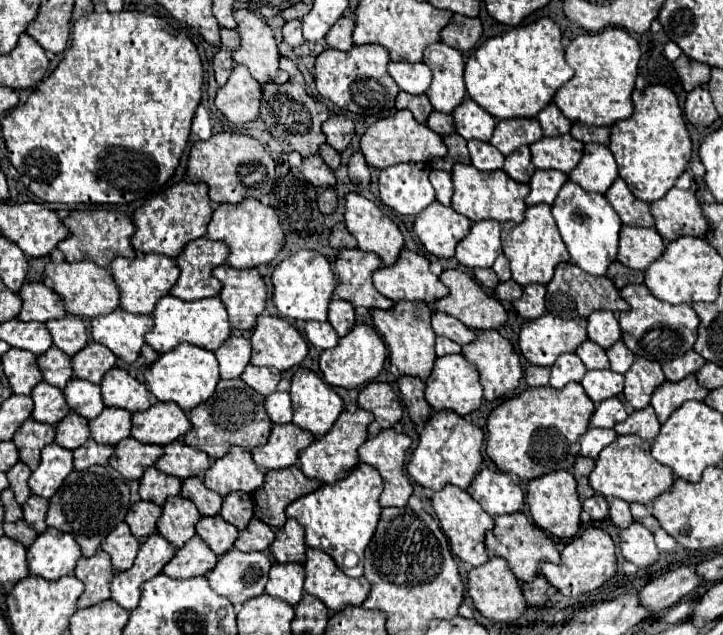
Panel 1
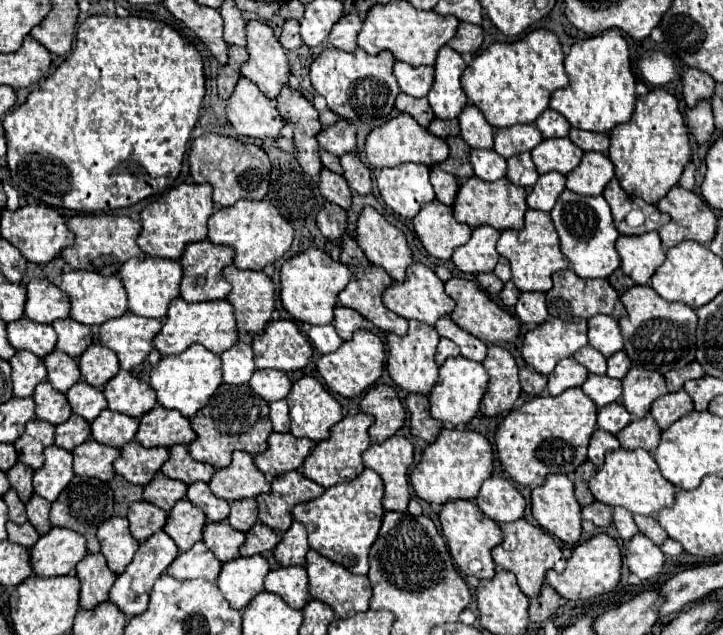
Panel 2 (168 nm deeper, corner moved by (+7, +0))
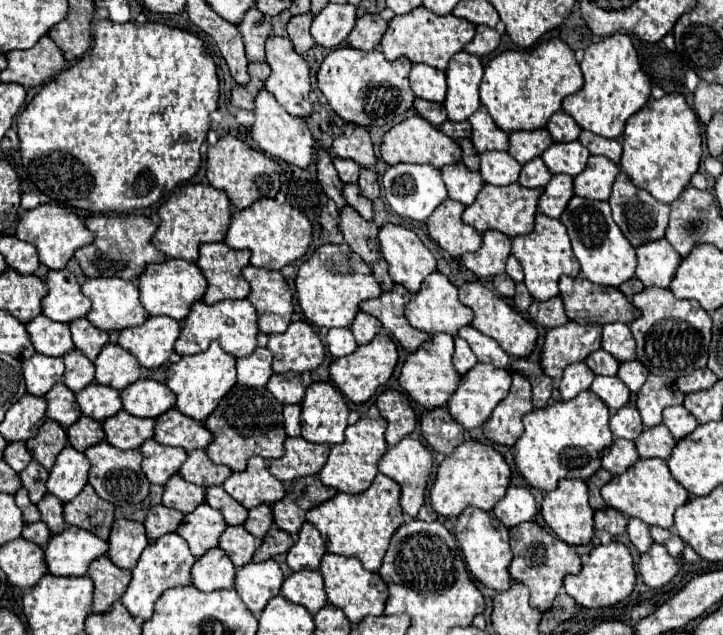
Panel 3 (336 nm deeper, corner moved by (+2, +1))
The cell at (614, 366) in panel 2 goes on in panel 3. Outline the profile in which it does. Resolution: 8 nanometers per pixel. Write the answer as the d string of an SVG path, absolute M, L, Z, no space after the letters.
M625 361L619 365L619 373L617 373L619 379L623 379L623 383L633 391L637 393L641 389L641 383L645 383L647 379L647 369L637 361Z

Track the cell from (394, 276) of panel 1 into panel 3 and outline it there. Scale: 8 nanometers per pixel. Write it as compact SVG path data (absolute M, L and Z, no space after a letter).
M439 271L427 275L427 279L421 283L421 289L413 295L413 299L405 305L405 317L407 321L427 333L437 333L437 331L445 331L451 335L457 335L457 327L469 325L473 319L473 311L469 311L469 307L465 307L459 299L457 299L457 287Z

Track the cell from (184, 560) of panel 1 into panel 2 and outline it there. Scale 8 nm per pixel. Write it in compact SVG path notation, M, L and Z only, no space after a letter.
M196 542L188 552L182 552L168 568L168 574L178 580L208 580L214 582L220 574L222 562L208 550L204 542Z

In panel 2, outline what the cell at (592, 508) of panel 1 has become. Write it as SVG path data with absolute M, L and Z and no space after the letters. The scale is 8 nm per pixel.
M594 502L594 504L582 508L582 518L590 520L594 526L606 528L612 524L612 508L604 506L602 502Z

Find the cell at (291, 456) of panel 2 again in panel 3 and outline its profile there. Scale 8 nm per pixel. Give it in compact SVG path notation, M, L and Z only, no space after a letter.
M287 437L285 455L269 461L269 473L273 473L279 481L315 475L327 461L329 449L331 447L323 443L309 443L301 437Z

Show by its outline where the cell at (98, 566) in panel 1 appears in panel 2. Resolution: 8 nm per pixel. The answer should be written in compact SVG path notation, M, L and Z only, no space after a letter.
M88 554L78 566L76 576L82 584L80 606L84 610L92 610L98 604L108 600L108 592L116 580L116 574L106 566L102 554Z

